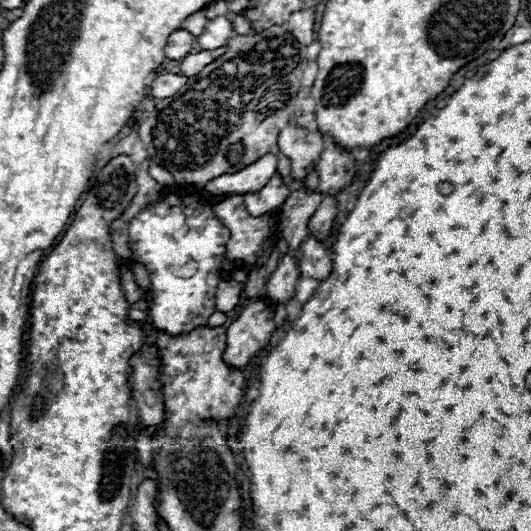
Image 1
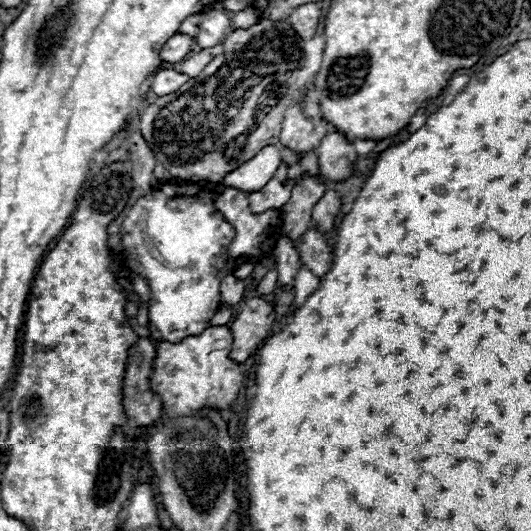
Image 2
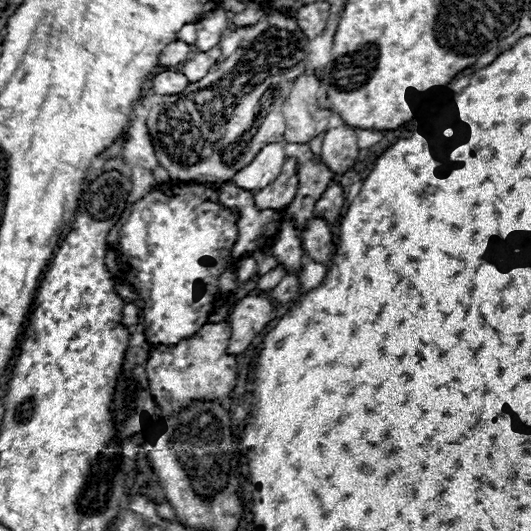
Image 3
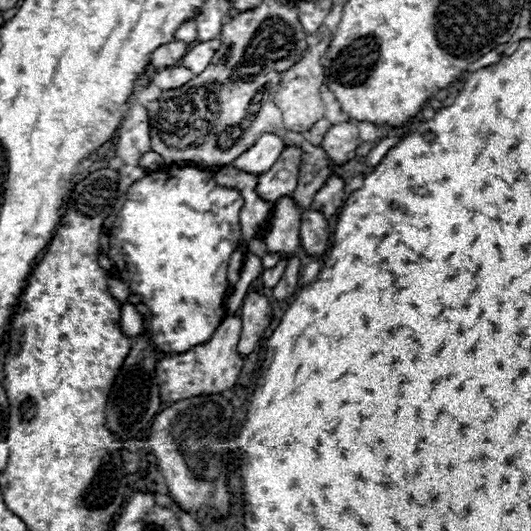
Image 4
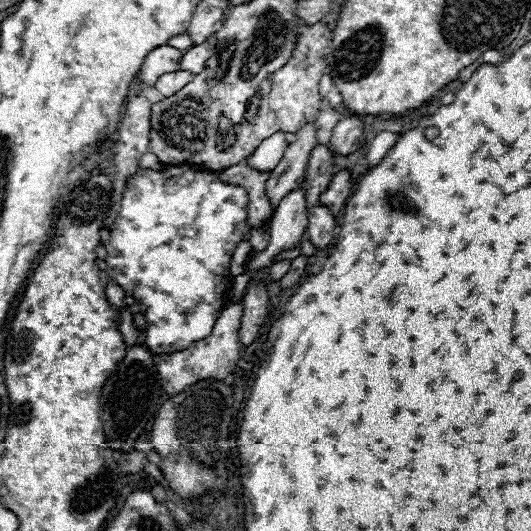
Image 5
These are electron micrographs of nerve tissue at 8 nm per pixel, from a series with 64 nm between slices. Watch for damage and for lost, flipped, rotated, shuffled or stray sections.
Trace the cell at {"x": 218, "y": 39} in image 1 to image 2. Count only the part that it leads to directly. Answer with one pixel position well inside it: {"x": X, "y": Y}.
{"x": 216, "y": 27}

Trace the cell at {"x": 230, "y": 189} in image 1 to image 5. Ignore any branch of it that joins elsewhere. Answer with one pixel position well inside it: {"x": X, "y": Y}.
{"x": 266, "y": 158}

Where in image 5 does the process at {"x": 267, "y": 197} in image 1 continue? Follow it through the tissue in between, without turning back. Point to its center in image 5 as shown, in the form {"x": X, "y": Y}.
{"x": 289, "y": 174}

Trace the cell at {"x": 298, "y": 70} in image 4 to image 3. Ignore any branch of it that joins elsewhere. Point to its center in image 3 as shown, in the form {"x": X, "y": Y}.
{"x": 304, "y": 122}

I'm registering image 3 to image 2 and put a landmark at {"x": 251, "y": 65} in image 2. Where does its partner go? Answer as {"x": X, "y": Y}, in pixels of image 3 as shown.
{"x": 253, "y": 70}

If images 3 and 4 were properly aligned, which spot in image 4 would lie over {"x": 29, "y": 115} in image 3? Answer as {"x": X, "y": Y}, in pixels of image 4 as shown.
{"x": 24, "y": 120}

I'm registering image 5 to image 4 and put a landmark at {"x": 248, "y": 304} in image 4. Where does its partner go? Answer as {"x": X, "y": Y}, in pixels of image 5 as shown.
{"x": 248, "y": 301}

